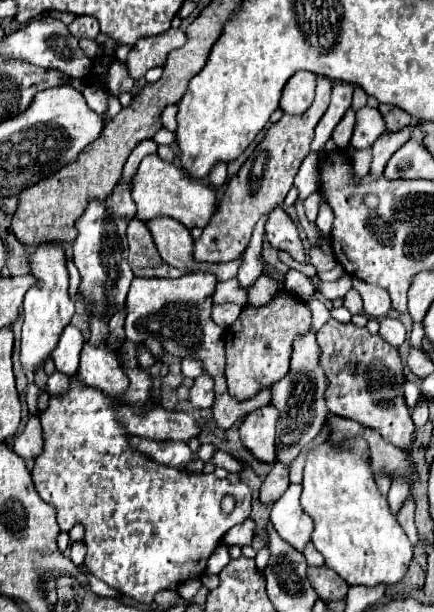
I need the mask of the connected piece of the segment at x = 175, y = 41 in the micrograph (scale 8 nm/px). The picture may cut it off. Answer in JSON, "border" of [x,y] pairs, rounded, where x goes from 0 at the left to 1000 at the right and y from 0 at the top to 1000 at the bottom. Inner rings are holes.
{"border":[[[392,46],[373,56],[323,62],[304,75],[295,98],[290,98],[300,124],[309,131],[323,131],[346,111],[373,108],[382,101],[387,85],[424,75],[424,69],[429,69],[429,56],[415,46]]]}

